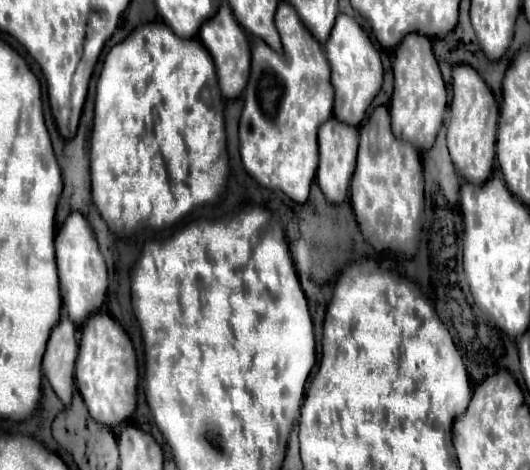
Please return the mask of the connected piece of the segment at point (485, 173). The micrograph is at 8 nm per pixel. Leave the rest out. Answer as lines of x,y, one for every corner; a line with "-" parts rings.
460,63
452,71
452,103
448,119
448,149
456,171
470,183
484,183
494,169
496,155
496,127
498,127
498,103
492,89
484,83
476,69

